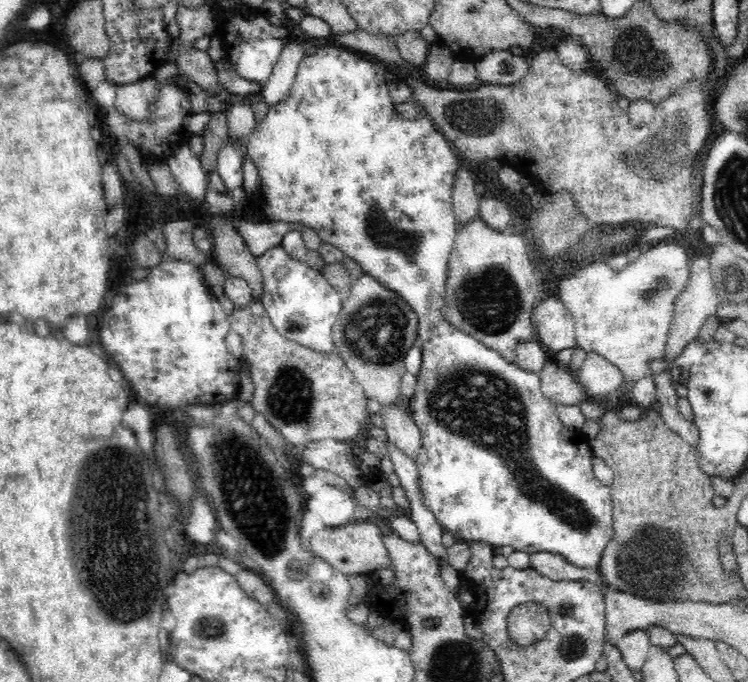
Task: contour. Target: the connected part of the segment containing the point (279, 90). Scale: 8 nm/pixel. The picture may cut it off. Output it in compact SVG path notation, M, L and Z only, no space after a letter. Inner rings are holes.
M292 42L288 44L282 52L280 52L280 58L278 58L278 64L274 64L274 72L272 76L268 78L266 86L262 88L260 96L266 100L266 104L274 106L274 104L280 104L286 100L288 96L288 90L292 88L294 80L296 80L296 74L298 74L298 66L300 62L304 60L304 54L306 54L306 42Z

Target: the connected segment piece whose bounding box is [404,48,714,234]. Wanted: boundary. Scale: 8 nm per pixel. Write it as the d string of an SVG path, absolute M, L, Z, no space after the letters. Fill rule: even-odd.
M550 48L538 52L532 58L526 76L520 78L512 86L492 86L492 84L486 84L486 86L480 86L478 90L470 90L470 92L458 90L458 88L454 88L454 90L440 90L440 86L428 84L428 82L420 80L414 72L404 72L404 74L408 74L408 84L412 86L412 102L416 102L422 108L422 112L428 118L434 120L434 124L438 126L440 134L446 136L446 140L452 142L452 146L454 146L454 150L458 152L460 158L474 160L474 162L480 162L480 160L498 160L498 162L502 162L506 166L512 166L512 168L518 166L520 172L526 174L530 178L530 182L538 182L542 186L542 192L546 192L546 194L552 194L556 190L570 190L574 202L580 208L580 212L584 212L594 224L614 224L614 226L618 226L618 222L634 220L634 222L648 222L648 224L656 224L656 226L668 226L668 228L678 230L676 234L682 234L686 230L686 226L688 226L688 222L692 218L692 210L694 210L694 190L692 190L692 166L694 166L694 158L698 156L698 152L708 142L708 136L710 136L712 126L714 126L714 116L708 112L708 104L706 104L708 86L700 84L698 80L690 80L678 92L674 92L666 100L662 100L656 106L656 114L654 114L654 120L650 124L646 124L642 128L634 128L630 124L628 112L624 112L618 106L618 94L610 88L608 80L602 80L602 78L596 78L596 76L588 76L586 72L578 74L578 72L568 70L562 64L562 60L560 60L558 50L550 50Z

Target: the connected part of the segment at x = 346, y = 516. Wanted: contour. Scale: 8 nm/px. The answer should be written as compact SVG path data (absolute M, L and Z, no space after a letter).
M322 486L318 494L308 500L308 510L318 514L326 528L342 528L354 524L354 502L352 490Z

